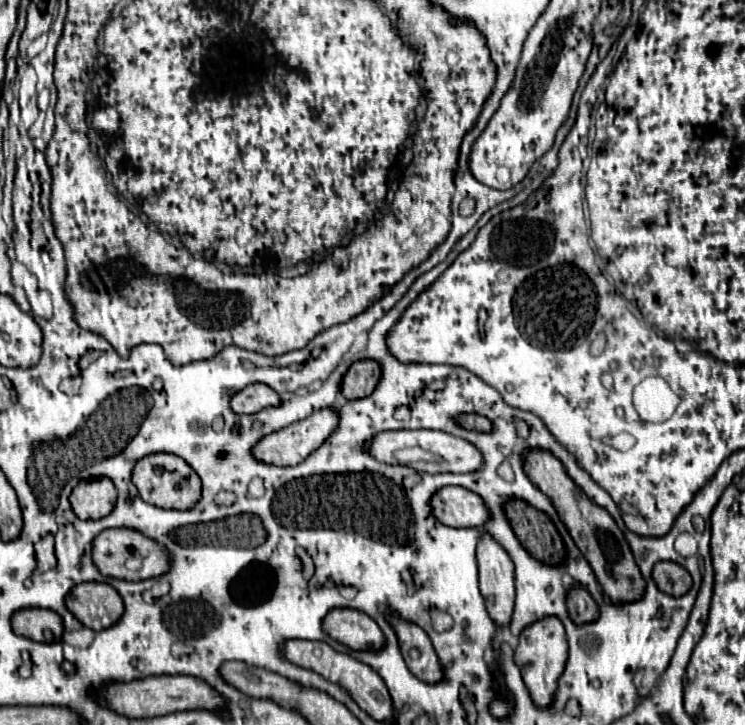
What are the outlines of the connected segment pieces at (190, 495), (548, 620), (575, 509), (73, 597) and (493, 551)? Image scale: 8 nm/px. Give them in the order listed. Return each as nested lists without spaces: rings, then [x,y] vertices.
[[[149,454],[143,456],[133,468],[133,484],[139,490],[139,496],[159,508],[187,510],[201,498],[201,480],[195,470],[175,454]]]
[[[545,616],[523,628],[519,634],[519,646],[515,648],[515,664],[521,668],[523,680],[531,692],[531,698],[537,706],[549,706],[553,692],[557,688],[557,678],[563,672],[567,662],[567,636],[561,620],[557,616]]]
[[[531,448],[523,454],[523,470],[529,476],[529,480],[553,502],[561,522],[567,526],[573,542],[581,550],[581,554],[587,558],[589,566],[593,568],[603,592],[613,602],[631,602],[635,598],[643,596],[643,576],[633,560],[631,548],[627,540],[623,538],[623,532],[615,524],[615,520],[609,516],[609,512],[595,502],[587,498],[587,494],[573,482],[573,478],[567,474],[563,462],[553,456],[549,450]]]
[[[101,582],[77,584],[65,596],[65,606],[83,626],[95,632],[113,626],[123,614],[123,600],[117,590]]]
[[[483,532],[477,544],[477,562],[479,588],[485,598],[487,610],[499,626],[507,626],[515,600],[513,560],[491,534]]]

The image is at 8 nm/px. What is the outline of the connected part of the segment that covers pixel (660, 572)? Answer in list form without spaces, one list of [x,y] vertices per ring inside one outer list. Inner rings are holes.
[[[657,562],[653,568],[653,580],[665,594],[683,596],[691,588],[689,572],[677,562]]]

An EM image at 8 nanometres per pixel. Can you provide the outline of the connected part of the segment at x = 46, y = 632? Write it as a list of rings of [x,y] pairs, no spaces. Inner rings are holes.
[[[23,608],[11,618],[13,632],[37,642],[53,642],[63,634],[63,622],[53,610]]]

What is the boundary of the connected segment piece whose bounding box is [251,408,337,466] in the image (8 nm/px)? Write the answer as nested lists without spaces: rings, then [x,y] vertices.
[[[331,408],[319,410],[315,414],[311,414],[305,420],[299,420],[287,428],[281,428],[279,432],[271,432],[267,436],[263,436],[253,448],[251,454],[255,460],[263,462],[263,464],[271,464],[271,466],[295,466],[299,462],[303,462],[313,450],[317,450],[325,438],[335,430],[337,426],[337,412]]]

